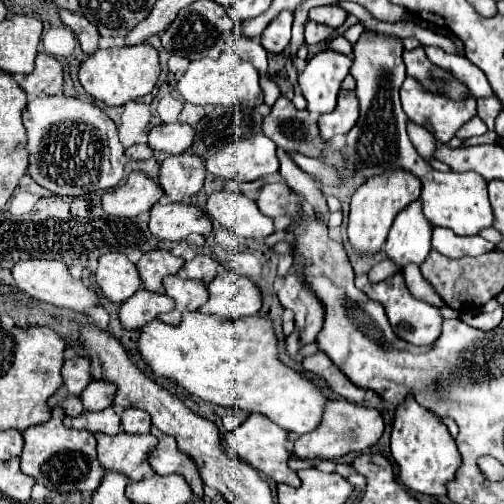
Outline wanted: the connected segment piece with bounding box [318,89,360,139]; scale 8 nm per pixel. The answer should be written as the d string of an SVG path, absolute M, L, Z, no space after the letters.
M340 91L338 93L338 105L332 113L324 113L320 115L318 119L318 125L320 125L320 133L324 139L330 139L338 133L348 133L354 125L356 125L356 119L360 115L360 109L358 109L358 97L354 91Z

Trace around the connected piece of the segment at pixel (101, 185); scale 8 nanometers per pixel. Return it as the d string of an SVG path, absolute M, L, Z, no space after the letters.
M56 95L36 97L22 113L28 131L30 167L28 175L54 195L76 197L112 189L122 179L124 147L114 121L94 103Z

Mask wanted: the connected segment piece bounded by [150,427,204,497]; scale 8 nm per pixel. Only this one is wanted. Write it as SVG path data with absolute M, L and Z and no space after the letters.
M152 427L152 435L158 437L158 445L150 455L150 465L158 475L172 475L172 473L180 473L188 479L194 497L202 497L204 495L204 483L200 479L198 467L196 463L192 463L192 459L178 449L178 443L172 435L162 433L158 427Z

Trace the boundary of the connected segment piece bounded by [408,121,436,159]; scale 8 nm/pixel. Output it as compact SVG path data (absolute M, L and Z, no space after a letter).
M408 121L408 135L410 135L410 141L412 141L412 145L416 147L416 151L418 151L424 159L432 159L434 145L436 145L436 141L432 139L432 135L430 135L424 127L420 127L420 125L412 123L412 121Z

